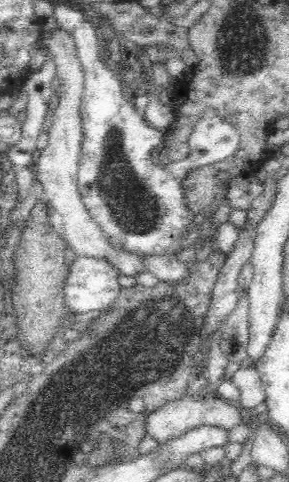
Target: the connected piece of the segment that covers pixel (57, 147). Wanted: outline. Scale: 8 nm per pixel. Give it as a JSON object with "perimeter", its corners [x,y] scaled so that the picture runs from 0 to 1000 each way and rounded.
{"perimeter":[[[201,52],[180,62],[159,91],[194,139],[194,162],[211,166],[211,174],[201,191],[204,212],[163,280],[163,301],[135,309],[114,351],[125,380],[142,390],[138,402],[159,411],[187,436],[187,442],[176,444],[180,467],[208,483],[228,485],[228,500],[270,527],[270,539],[298,531],[374,535],[422,571],[453,575],[478,573],[484,564],[516,564],[495,539],[443,523],[381,512],[339,463],[325,454],[318,456],[308,440],[298,440],[266,388],[266,336],[280,293],[277,226],[294,174],[287,137],[266,114],[256,77],[215,52]]]}

